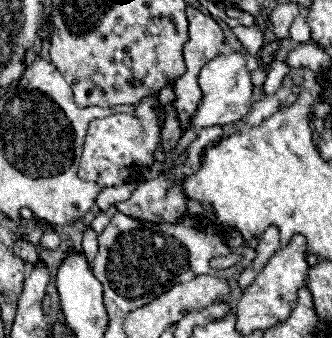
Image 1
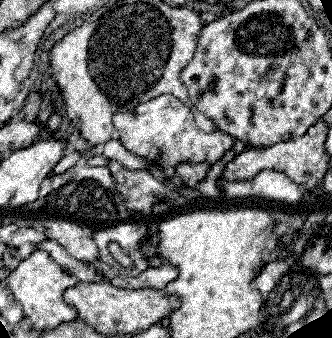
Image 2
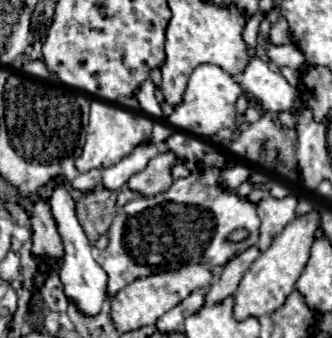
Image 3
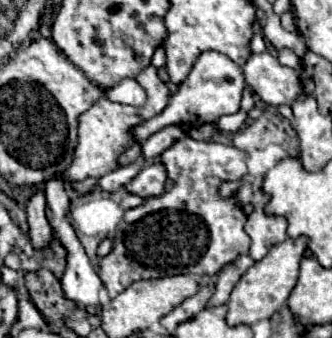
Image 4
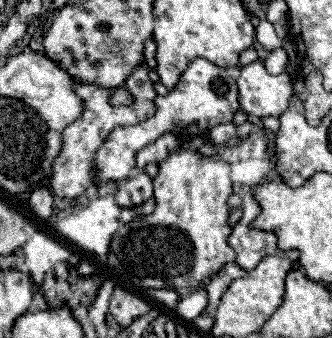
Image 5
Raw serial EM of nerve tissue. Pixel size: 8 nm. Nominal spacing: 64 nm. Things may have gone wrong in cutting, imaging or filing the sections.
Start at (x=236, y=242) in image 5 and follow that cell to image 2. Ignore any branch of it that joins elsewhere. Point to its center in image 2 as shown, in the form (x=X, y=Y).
(x=163, y=276)

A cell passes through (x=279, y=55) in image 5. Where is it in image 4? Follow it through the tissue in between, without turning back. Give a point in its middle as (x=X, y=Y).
(x=288, y=58)

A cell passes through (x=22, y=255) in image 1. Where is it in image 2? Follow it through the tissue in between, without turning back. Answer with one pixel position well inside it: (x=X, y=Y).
(x=30, y=109)

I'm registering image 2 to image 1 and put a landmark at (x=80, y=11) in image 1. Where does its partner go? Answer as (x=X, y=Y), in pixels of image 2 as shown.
(x=257, y=31)

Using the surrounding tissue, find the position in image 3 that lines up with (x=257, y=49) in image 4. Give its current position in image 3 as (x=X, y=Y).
(x=250, y=62)

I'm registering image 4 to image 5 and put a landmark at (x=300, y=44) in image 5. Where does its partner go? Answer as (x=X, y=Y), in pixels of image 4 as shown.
(x=306, y=37)

